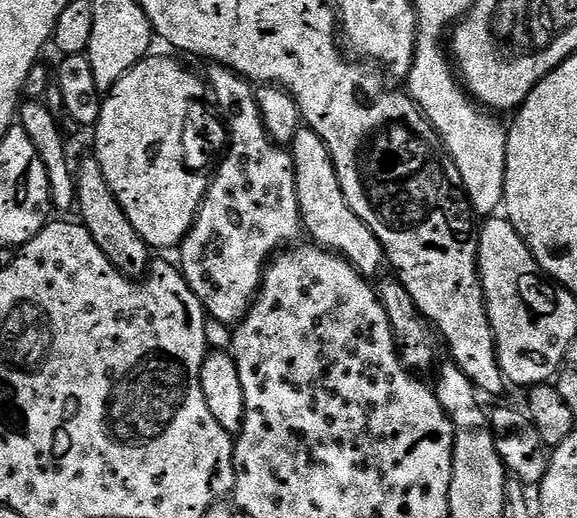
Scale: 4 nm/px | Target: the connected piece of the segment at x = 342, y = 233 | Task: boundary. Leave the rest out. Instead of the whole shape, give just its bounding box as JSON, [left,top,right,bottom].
[291,126,386,278]

